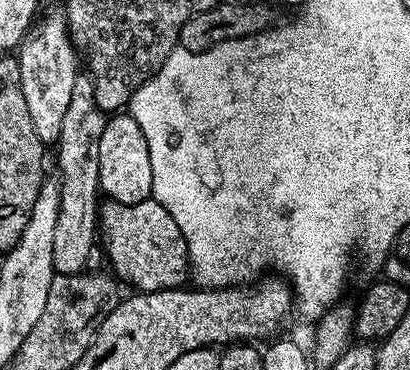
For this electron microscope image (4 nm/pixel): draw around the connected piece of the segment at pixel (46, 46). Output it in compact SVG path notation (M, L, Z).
M42 17L35 22L34 28L19 46L18 60L22 95L26 98L26 107L30 111L34 131L43 145L52 147L59 139L66 107L77 96L75 93L78 54L68 35L67 17Z

